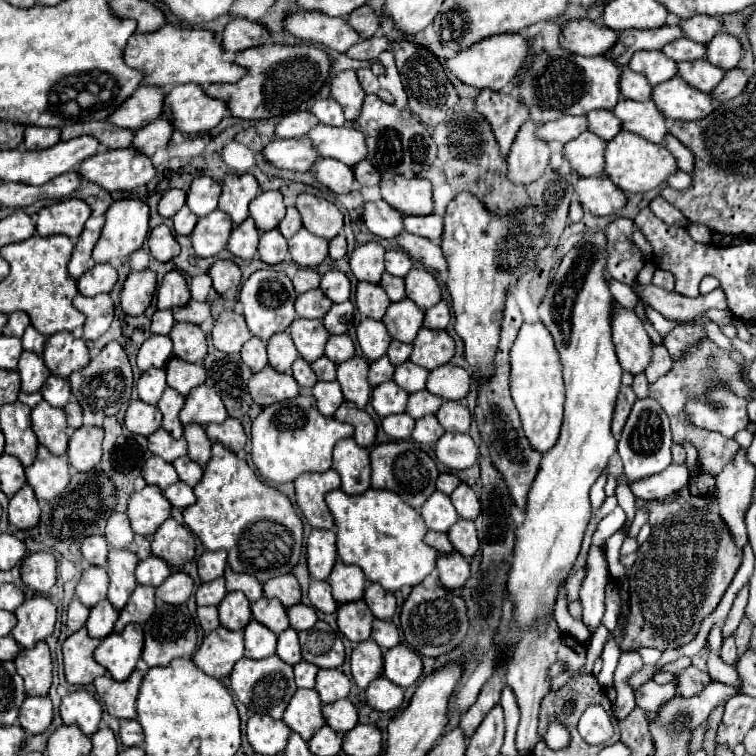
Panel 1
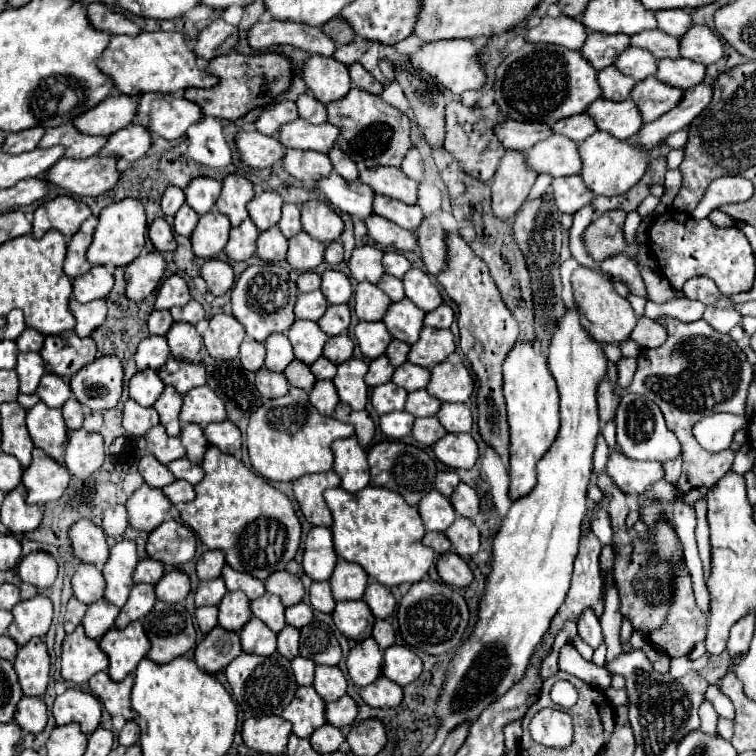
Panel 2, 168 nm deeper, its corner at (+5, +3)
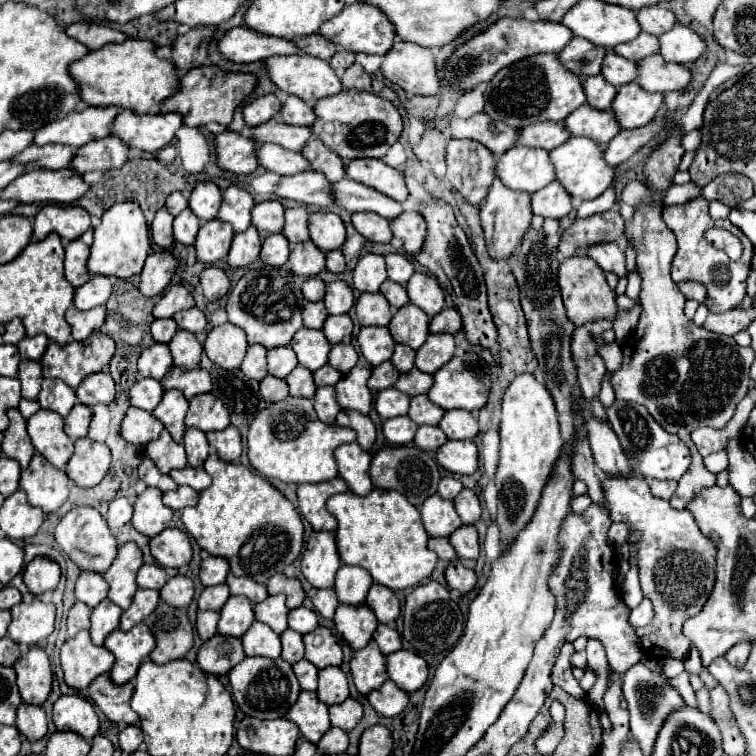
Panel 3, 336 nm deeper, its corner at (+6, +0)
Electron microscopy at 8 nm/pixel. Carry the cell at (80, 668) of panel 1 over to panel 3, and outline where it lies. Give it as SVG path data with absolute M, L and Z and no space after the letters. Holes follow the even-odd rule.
M84 630L64 642L60 660L66 684L74 690L84 690L96 676L110 672L114 654L104 646L94 646L90 640L90 632Z

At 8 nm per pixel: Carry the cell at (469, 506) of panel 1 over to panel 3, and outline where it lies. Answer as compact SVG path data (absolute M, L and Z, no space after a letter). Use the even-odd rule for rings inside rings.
M464 488L454 498L454 504L456 504L458 516L462 518L462 524L474 524L480 518L480 500L478 500L478 496L472 490Z

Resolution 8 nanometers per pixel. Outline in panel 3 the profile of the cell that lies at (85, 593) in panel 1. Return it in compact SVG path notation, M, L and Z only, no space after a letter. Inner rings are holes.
M82 572L76 582L76 598L86 606L98 606L108 594L108 584L98 572Z

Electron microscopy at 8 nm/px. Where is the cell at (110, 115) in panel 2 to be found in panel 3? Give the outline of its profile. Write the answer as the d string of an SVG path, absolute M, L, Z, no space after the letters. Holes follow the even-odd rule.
M84 106L68 116L44 124L40 130L34 132L34 144L66 144L72 148L82 146L90 140L100 140L108 136L108 126L112 118L116 118L118 108L96 108Z

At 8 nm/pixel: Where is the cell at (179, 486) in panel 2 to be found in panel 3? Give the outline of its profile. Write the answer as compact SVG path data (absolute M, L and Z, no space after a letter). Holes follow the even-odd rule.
M180 486L178 490L164 494L164 504L172 510L177 511L188 506L196 506L198 498L199 494L196 490L188 488L188 486Z

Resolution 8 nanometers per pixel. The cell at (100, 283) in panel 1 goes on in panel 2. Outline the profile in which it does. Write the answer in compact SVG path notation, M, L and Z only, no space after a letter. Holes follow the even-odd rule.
M95 265L89 273L81 275L73 281L73 295L81 303L89 303L93 299L103 299L113 287L113 273L107 267Z

